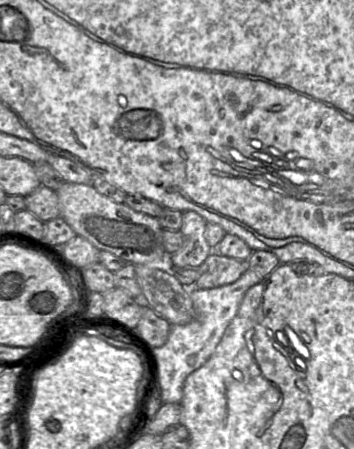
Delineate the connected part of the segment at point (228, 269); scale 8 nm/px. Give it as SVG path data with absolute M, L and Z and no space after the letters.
M212 251L197 268L198 278L194 287L209 289L231 284L238 280L248 268L247 260L239 260Z

